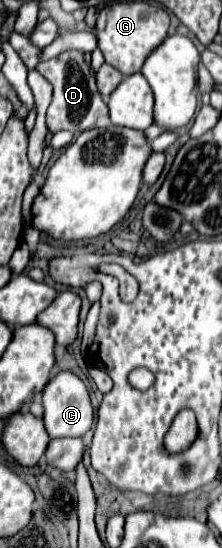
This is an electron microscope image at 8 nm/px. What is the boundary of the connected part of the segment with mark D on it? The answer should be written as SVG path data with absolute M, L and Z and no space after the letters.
M65 51L57 59L39 63L37 71L43 73L45 79L51 79L53 85L53 101L47 109L47 127L49 131L61 131L69 129L71 133L81 133L87 131L95 125L95 119L99 115L107 115L107 103L103 101L97 83L95 83L95 73L91 71L91 57L83 57L81 51Z

